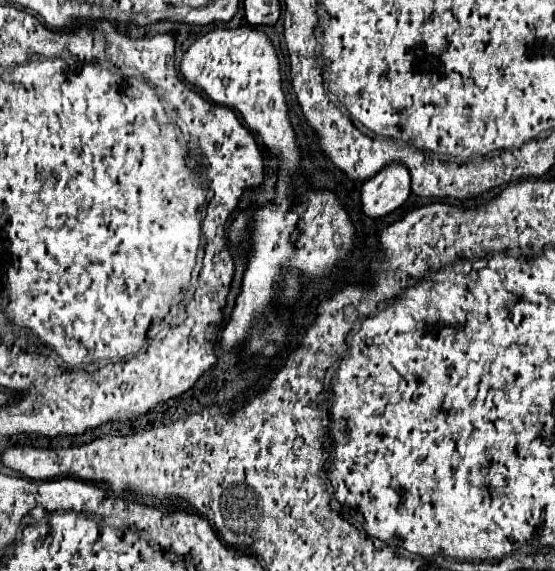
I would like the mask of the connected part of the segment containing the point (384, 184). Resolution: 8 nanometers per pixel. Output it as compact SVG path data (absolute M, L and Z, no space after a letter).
M391 161L361 187L363 213L383 217L401 207L411 195L411 175L401 161Z

